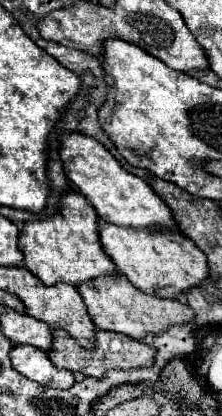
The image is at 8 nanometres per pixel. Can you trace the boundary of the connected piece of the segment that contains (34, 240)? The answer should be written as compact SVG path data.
M68 191L62 197L58 215L44 221L32 221L22 227L20 249L24 253L26 269L30 269L44 285L70 283L78 287L84 281L118 273L114 261L102 249L94 207L76 191Z

